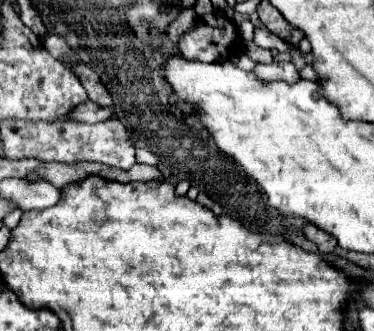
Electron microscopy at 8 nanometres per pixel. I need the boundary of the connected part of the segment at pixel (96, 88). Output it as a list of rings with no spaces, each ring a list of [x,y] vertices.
[[[80,62],[80,64],[76,64],[72,70],[76,70],[76,76],[80,78],[80,82],[82,82],[82,86],[86,88],[86,92],[88,92],[88,96],[90,96],[92,102],[96,102],[96,104],[100,104],[100,106],[112,106],[110,92],[108,92],[106,86],[102,84],[100,76],[98,76],[88,64]]]

